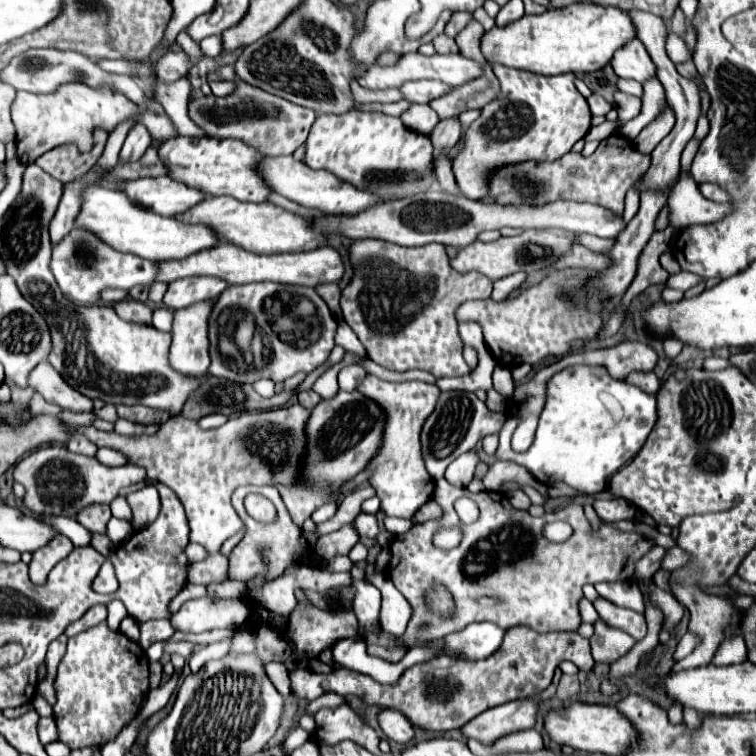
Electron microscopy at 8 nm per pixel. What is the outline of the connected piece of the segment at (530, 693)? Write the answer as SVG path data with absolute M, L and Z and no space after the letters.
M519 625L507 629L503 647L495 651L495 655L483 661L435 657L407 669L399 681L399 687L379 687L379 683L373 679L351 673L347 668L337 669L329 675L319 675L311 669L293 669L291 691L297 699L305 701L313 701L329 691L343 697L357 695L367 705L383 705L401 711L415 727L429 731L451 731L463 727L473 717L495 705L535 697L535 693L541 693L545 687L549 687L555 669L565 659L575 663L581 671L591 671L595 661L591 657L589 639L581 637L579 633L537 633L531 627Z

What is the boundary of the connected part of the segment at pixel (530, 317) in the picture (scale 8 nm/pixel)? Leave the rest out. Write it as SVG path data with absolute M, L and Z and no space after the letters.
M673 179L663 189L649 189L641 193L641 207L631 219L627 235L619 235L615 245L603 251L603 255L611 261L607 269L595 271L583 267L565 267L559 271L551 271L539 283L523 289L517 297L505 303L495 303L493 299L463 303L457 311L457 319L479 321L483 325L485 343L491 355L499 365L507 369L513 369L521 363L535 365L547 355L563 357L571 353L571 345L575 341L597 341L599 333L605 329L609 305L625 295L637 275L639 257L651 235L655 233L655 219L659 211L667 205L675 183L677 179Z

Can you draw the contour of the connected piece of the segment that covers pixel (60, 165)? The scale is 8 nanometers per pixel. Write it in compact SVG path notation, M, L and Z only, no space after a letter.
M95 129L93 139L95 145L89 153L79 153L75 143L67 143L43 153L41 159L37 159L37 165L61 183L69 183L71 179L75 179L75 175L83 175L83 171L87 171L87 167L91 167L91 163L99 159L99 151L103 151L103 143L107 141L107 131Z

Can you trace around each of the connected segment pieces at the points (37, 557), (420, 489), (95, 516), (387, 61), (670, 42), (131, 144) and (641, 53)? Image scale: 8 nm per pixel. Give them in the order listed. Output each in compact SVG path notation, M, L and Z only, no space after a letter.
M57 535L51 539L45 547L37 549L33 553L33 561L29 563L29 577L35 585L42 585L46 582L51 569L74 549L74 545L67 537Z
M367 375L367 379L359 385L359 391L363 391L363 395L383 405L389 417L387 437L383 437L383 451L379 451L373 463L369 463L369 467L373 467L371 485L375 487L377 497L381 499L381 509L387 513L387 517L411 519L417 513L417 509L423 503L427 503L433 495L433 481L431 481L431 475L425 471L423 457L421 457L419 431L421 431L423 419L427 419L427 415L435 407L439 387L423 381L389 383L389 381L377 379L375 375Z
M93 503L83 507L77 517L75 517L83 527L87 527L89 531L97 531L97 533L105 533L105 525L111 519L111 509L109 505L103 503Z
M385 51L385 53L381 53L381 55L375 59L373 65L379 65L379 67L391 67L391 65L395 65L399 59L401 59L401 55L397 55L397 53L393 53L393 51Z
M667 27L667 55L673 59L673 63L683 63L691 57L685 41L677 33L673 33L671 27Z
M139 123L139 127L133 127L133 129L131 129L131 135L127 135L127 139L125 139L123 147L121 147L119 165L139 161L149 147L151 147L149 131L147 131L147 127L145 127L143 123Z
M633 39L627 47L619 49L615 57L611 59L611 65L615 73L623 79L633 79L639 83L645 83L653 77L657 77L657 67L647 55L647 49L639 39Z

